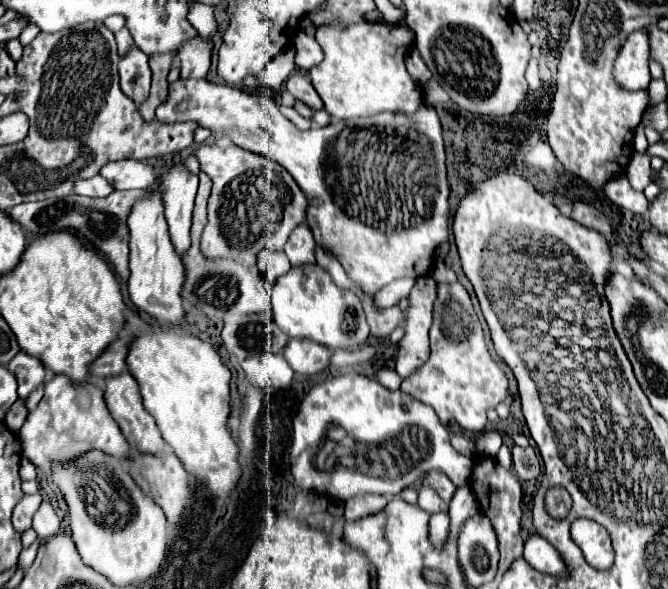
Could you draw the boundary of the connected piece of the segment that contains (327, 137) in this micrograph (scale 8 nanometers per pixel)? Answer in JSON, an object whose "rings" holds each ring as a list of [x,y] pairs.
{"rings":[[[179,79],[173,85],[169,85],[169,97],[165,103],[161,103],[157,107],[157,121],[163,123],[173,123],[173,121],[195,121],[201,127],[211,129],[213,133],[221,133],[231,137],[231,141],[235,145],[239,145],[241,149],[247,149],[251,153],[257,155],[267,155],[271,161],[275,159],[275,163],[279,163],[281,167],[285,167],[291,177],[297,181],[297,185],[303,189],[305,197],[307,197],[307,223],[315,235],[317,245],[325,247],[327,251],[331,251],[331,255],[335,255],[335,259],[343,265],[347,277],[363,291],[363,293],[375,293],[381,287],[389,285],[395,279],[419,279],[429,275],[429,267],[433,263],[433,255],[435,249],[445,243],[449,239],[449,215],[451,215],[451,207],[449,207],[449,183],[447,183],[447,171],[445,171],[445,147],[443,147],[443,135],[441,135],[441,123],[437,117],[437,111],[433,107],[423,105],[415,115],[403,115],[403,113],[379,113],[373,115],[369,119],[345,119],[345,121],[331,121],[327,127],[321,129],[307,129],[301,131],[297,129],[287,117],[281,115],[277,103],[265,95],[249,95],[245,91],[239,91],[235,87],[229,85],[217,85],[217,83],[209,83],[205,79]]]}

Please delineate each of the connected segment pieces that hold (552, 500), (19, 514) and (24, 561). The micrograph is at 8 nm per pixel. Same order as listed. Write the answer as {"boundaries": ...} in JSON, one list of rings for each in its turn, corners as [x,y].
{"boundaries":[[[[553,487],[545,499],[545,505],[547,505],[547,511],[551,511],[551,515],[561,519],[571,509],[571,497],[567,495],[567,489]]],[[[35,493],[35,495],[25,495],[25,497],[17,503],[17,507],[15,507],[15,511],[13,511],[13,527],[15,527],[19,533],[31,527],[31,519],[33,519],[35,511],[39,509],[39,505],[41,505],[41,495],[39,495],[39,493]]],[[[35,541],[29,549],[23,549],[23,551],[21,551],[21,555],[19,555],[19,559],[17,559],[17,569],[27,569],[27,567],[33,563],[33,559],[35,559],[35,555],[37,555],[37,547],[39,547],[39,541]]]]}

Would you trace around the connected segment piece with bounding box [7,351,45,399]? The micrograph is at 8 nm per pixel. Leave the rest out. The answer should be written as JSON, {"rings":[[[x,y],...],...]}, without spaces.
{"rings":[[[19,353],[15,355],[15,359],[7,365],[7,369],[15,375],[17,383],[19,383],[19,399],[27,399],[31,391],[35,391],[43,381],[45,381],[45,367],[43,363],[39,363],[39,359],[27,355],[27,353]]]}

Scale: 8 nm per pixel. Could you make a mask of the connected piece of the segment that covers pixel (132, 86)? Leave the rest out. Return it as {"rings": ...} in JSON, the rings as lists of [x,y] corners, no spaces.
{"rings":[[[135,45],[121,57],[119,63],[119,75],[121,75],[121,91],[131,97],[137,105],[141,105],[151,87],[151,69],[147,63],[147,55],[139,51]]]}

